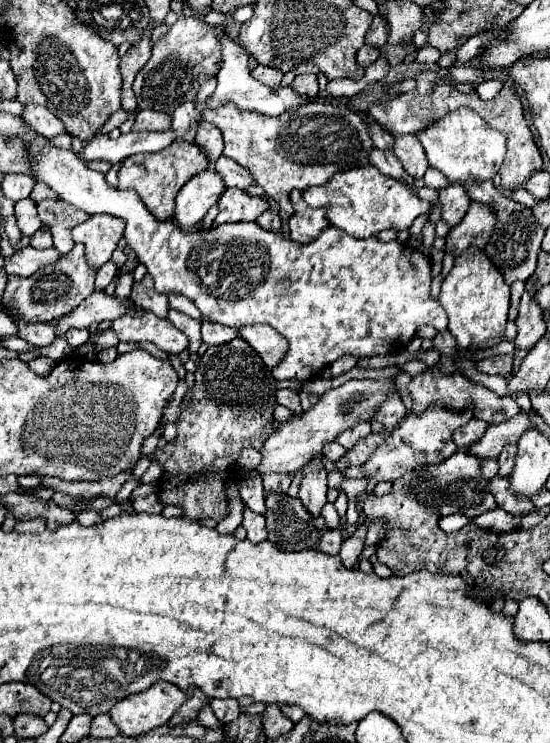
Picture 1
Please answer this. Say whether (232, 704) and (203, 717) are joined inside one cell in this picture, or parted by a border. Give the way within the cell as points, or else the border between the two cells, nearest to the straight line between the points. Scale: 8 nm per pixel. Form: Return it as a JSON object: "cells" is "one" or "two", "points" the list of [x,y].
{"cells":"two","points":[[209,705],[210,707],[212,707],[212,712],[214,712],[214,715],[216,715],[218,721],[220,721],[220,723],[224,725]]}

